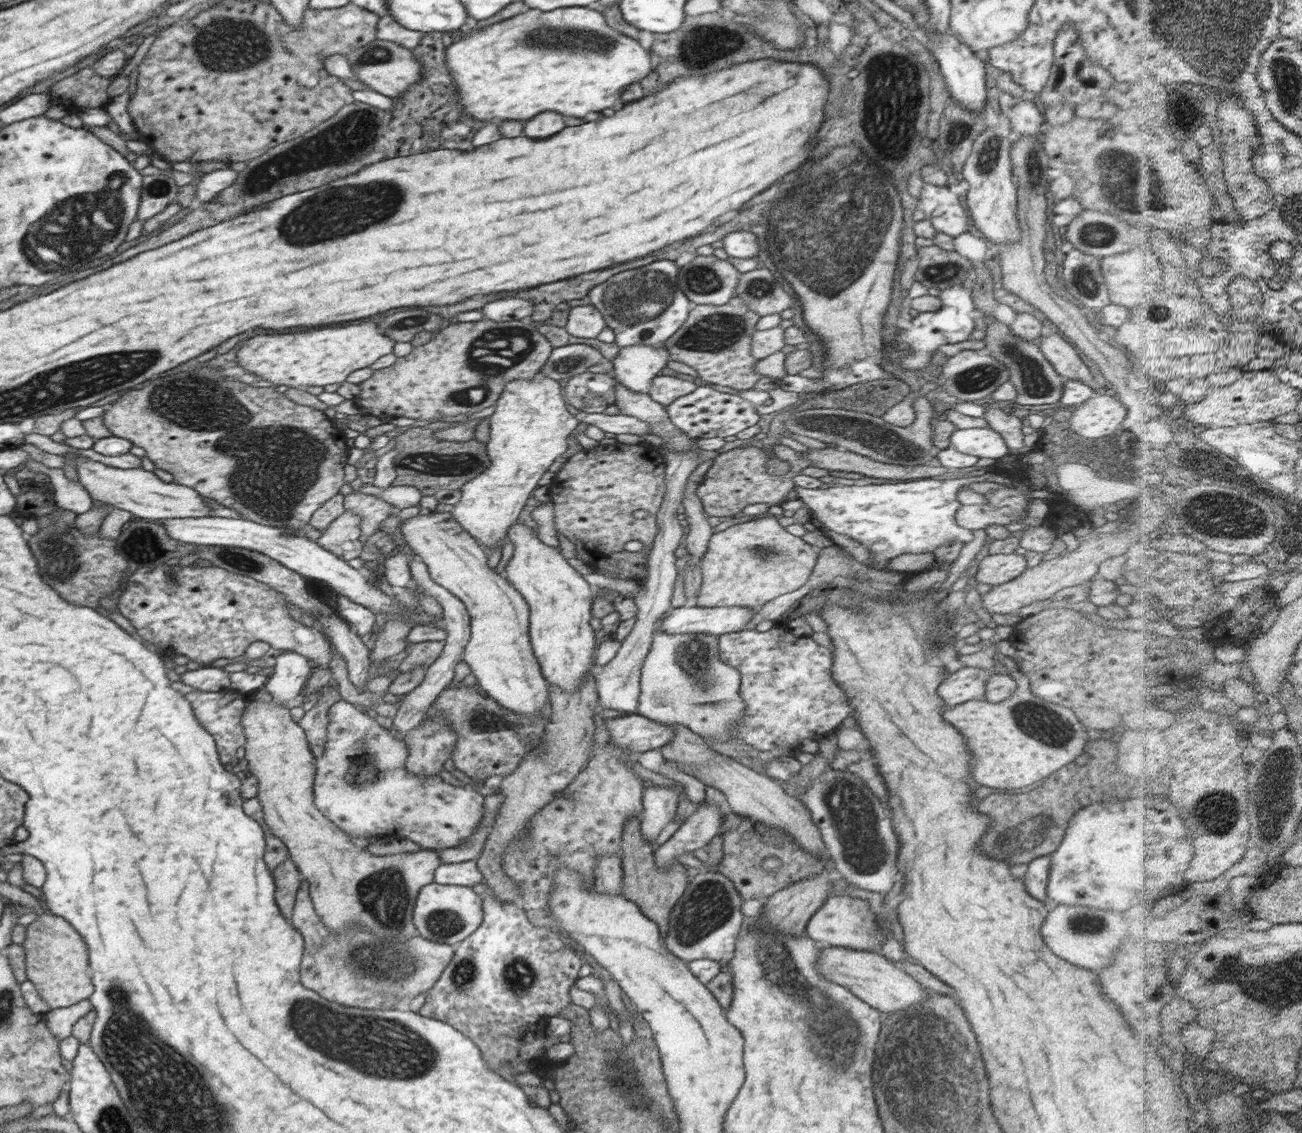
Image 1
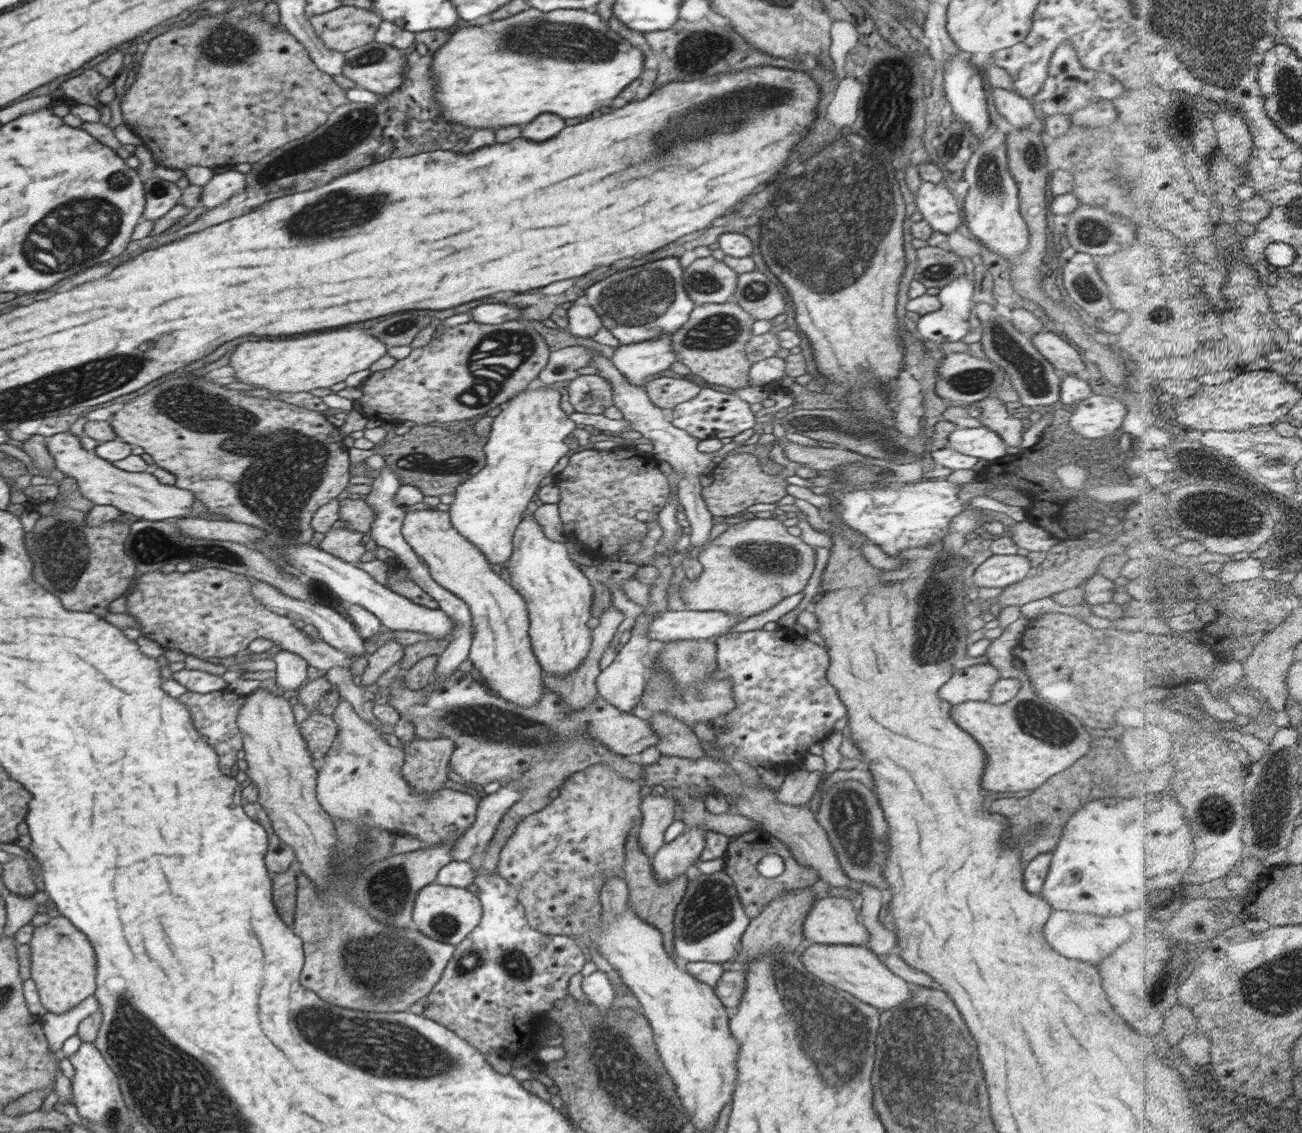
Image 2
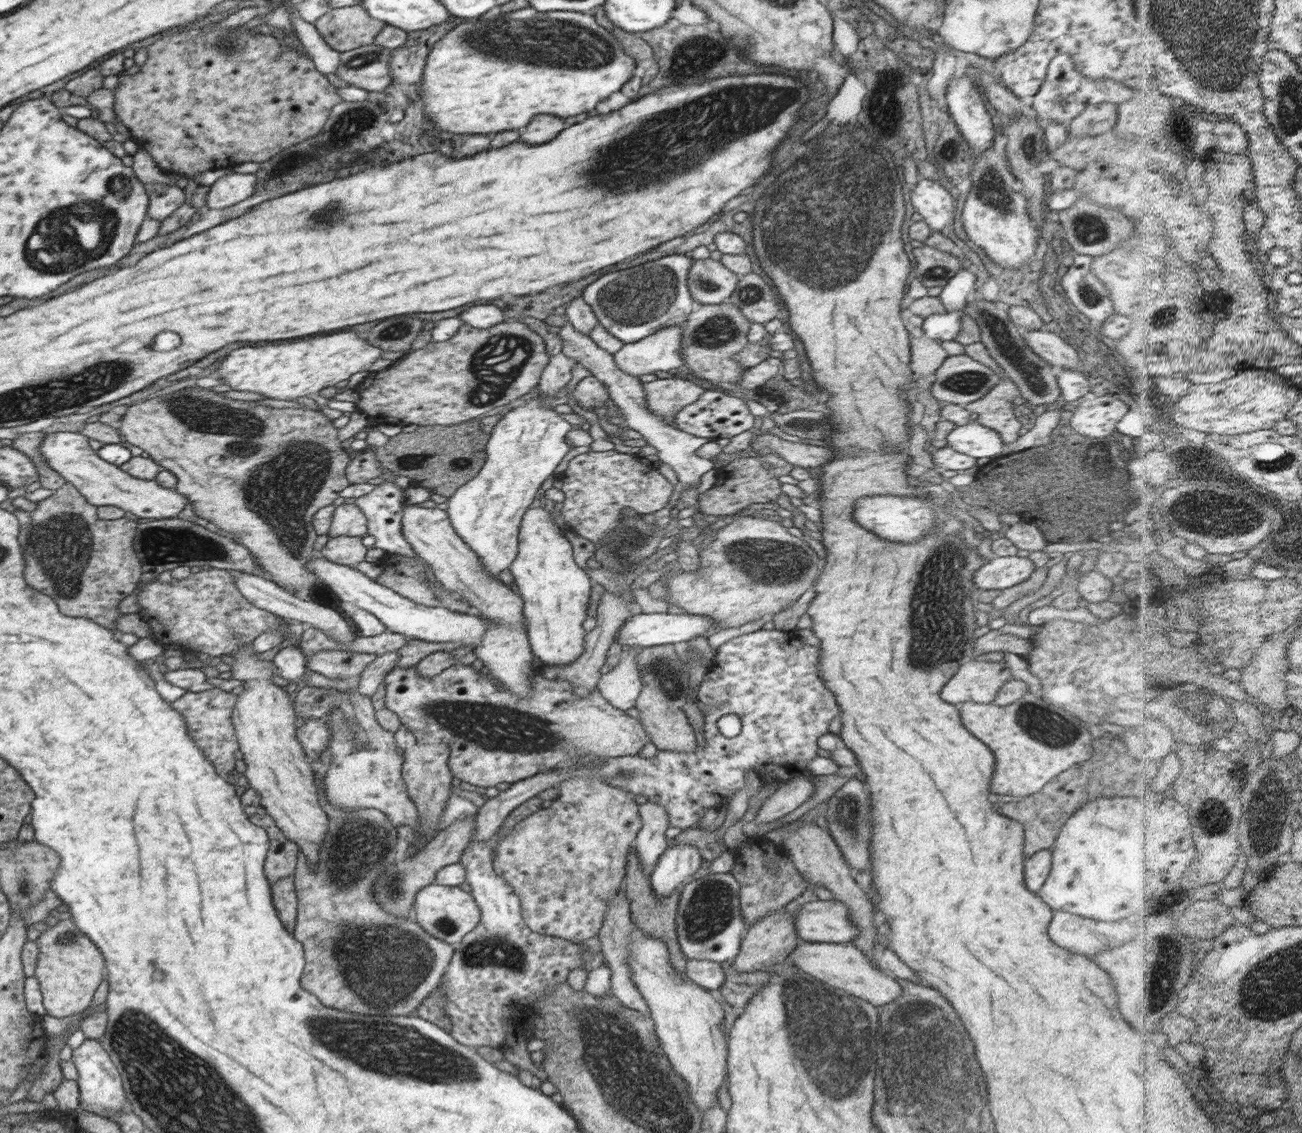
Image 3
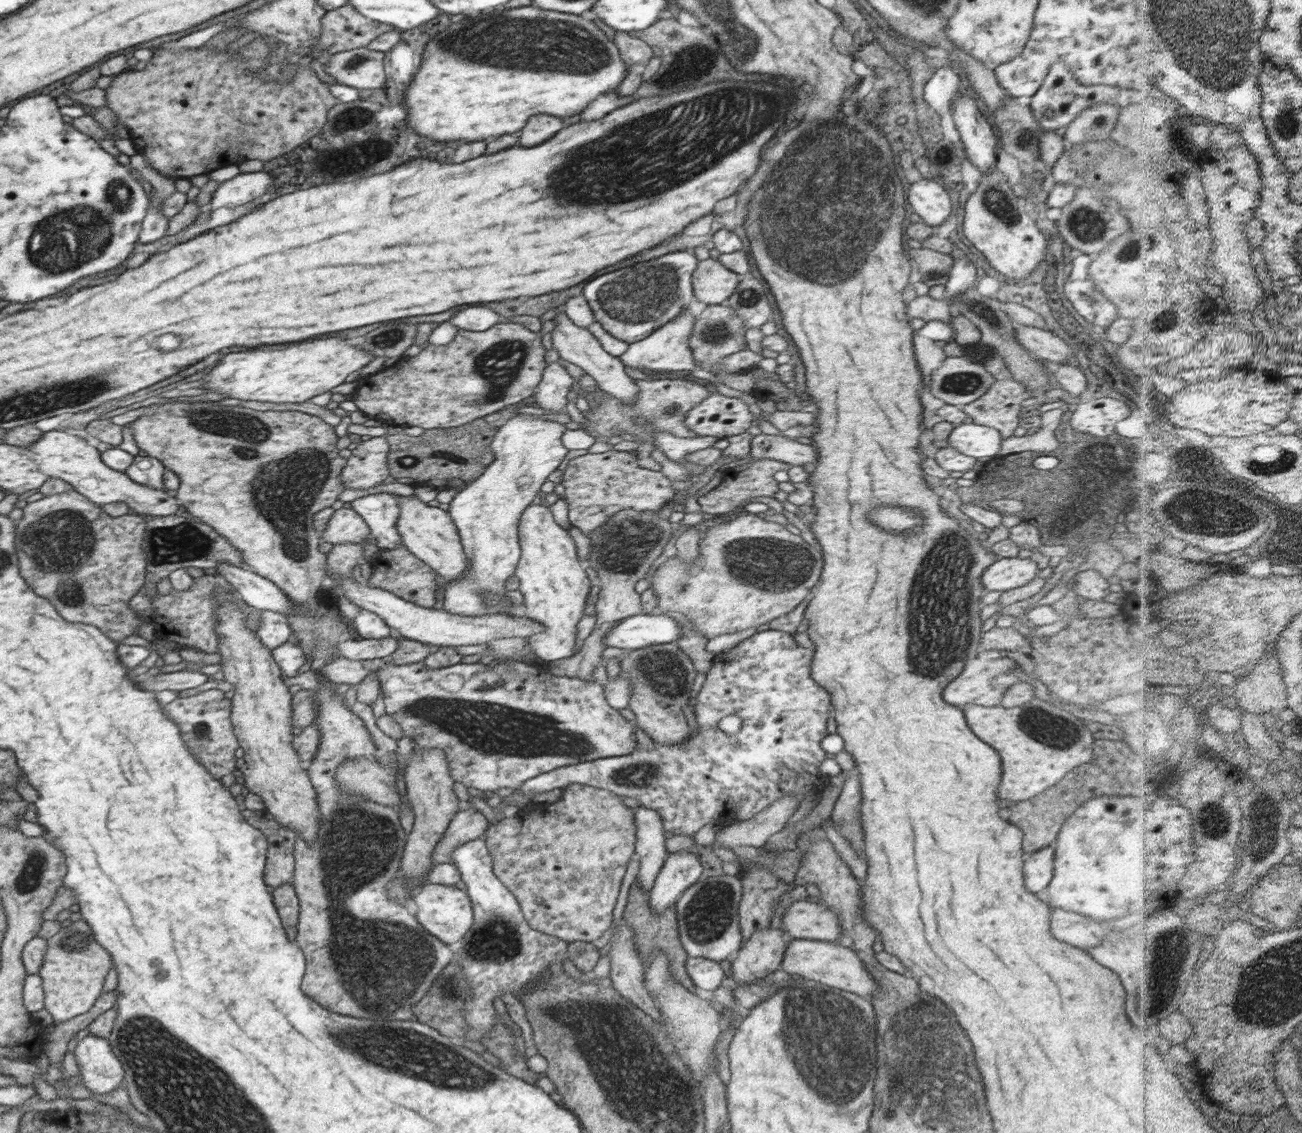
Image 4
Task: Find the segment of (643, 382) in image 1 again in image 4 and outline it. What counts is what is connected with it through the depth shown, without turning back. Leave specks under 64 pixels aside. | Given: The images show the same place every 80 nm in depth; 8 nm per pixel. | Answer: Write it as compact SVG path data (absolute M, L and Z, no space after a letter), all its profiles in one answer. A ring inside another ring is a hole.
M689 308L682 309L678 316L673 321L668 321L664 326L655 330L650 336L629 344L629 347L624 354L619 356L619 359L630 368L638 370L664 370L667 372L680 372L680 370L696 371L695 360L689 346L691 332L695 325L696 316Z

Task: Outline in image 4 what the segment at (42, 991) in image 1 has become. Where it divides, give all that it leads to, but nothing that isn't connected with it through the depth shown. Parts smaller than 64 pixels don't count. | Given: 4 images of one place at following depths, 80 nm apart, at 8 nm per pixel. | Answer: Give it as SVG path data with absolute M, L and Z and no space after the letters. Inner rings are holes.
M62 928L47 940L47 951L38 974L43 982L45 1010L56 1023L66 1022L80 1014L87 1013L102 995L106 975L113 966L111 954L98 941L80 942L78 948L72 948L70 928Z

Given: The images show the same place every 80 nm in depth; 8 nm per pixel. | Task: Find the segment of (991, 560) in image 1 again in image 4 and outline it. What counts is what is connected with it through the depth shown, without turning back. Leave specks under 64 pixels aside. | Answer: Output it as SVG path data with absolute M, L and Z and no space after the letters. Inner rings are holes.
M1002 558L986 567L979 584L986 592L1009 591L1026 587L1039 573L1034 560L1026 558Z

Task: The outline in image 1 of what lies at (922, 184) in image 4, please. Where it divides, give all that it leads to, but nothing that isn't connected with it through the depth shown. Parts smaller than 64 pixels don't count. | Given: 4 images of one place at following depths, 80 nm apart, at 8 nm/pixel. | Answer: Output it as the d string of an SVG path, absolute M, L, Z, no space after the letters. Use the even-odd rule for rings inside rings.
M925 184L922 188L922 195L919 199L921 209L924 211L925 218L930 220L932 226L937 232L944 232L948 236L956 237L968 230L968 222L970 222L969 210L966 210L960 202L959 196L950 192L948 186L940 187L932 184Z

